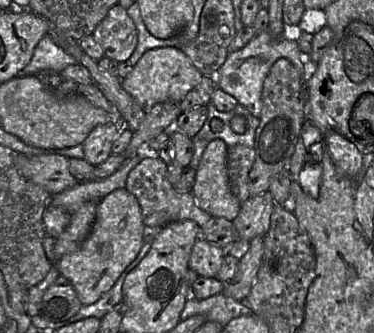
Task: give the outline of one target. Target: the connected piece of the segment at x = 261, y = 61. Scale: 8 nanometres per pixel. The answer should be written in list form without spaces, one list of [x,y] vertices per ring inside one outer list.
[[[269,31],[257,33],[243,48],[228,54],[224,64],[216,75],[209,75],[216,87],[233,96],[240,105],[244,106],[253,116],[260,119],[262,110],[262,89],[264,80],[272,65],[279,58],[289,59],[308,81],[309,64],[299,49],[298,43],[286,35],[274,39]]]

